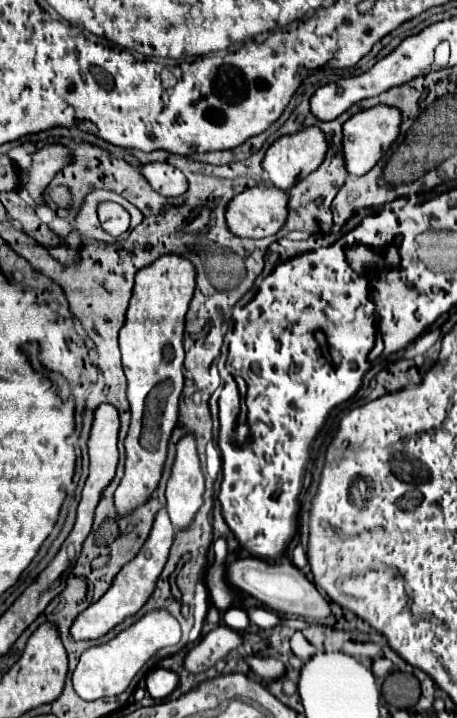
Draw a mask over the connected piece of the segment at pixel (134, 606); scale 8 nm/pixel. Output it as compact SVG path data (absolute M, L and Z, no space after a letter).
M162 509L156 515L152 533L150 533L146 545L142 547L142 551L136 555L134 563L128 563L116 575L116 579L114 579L112 587L106 591L106 595L100 601L96 601L94 605L90 605L86 611L82 611L82 615L78 615L78 619L72 623L70 635L74 637L74 641L98 639L98 637L106 635L108 631L112 631L116 625L120 625L126 617L132 617L142 609L142 605L152 595L152 591L156 587L156 581L158 581L158 577L160 577L160 573L164 569L164 563L168 559L168 551L170 551L172 541L174 541L174 527L170 523L170 517L168 517L166 509Z

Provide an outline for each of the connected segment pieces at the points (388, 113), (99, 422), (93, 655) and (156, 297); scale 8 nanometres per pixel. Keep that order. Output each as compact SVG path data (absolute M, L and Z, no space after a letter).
M376 105L372 109L352 115L344 123L344 157L346 157L346 169L350 171L350 175L360 177L368 173L398 139L400 125L402 125L402 111L390 105Z
M104 403L96 409L94 413L94 425L92 425L92 435L88 441L88 455L90 455L90 475L86 479L84 491L82 491L82 499L78 505L78 517L76 517L76 527L72 533L84 533L88 535L92 529L92 521L94 521L94 509L102 497L102 491L110 485L110 481L116 475L116 467L118 467L118 431L120 431L120 417L118 417L118 409L110 403Z
M164 609L150 611L140 621L136 621L132 627L128 627L126 631L122 631L114 639L110 639L108 643L98 645L98 647L90 647L82 653L78 667L72 675L74 689L86 701L120 695L128 689L134 675L146 665L146 661L158 649L168 647L168 645L176 645L178 641L180 641L180 623Z
M166 253L158 257L152 265L146 265L136 273L136 283L134 283L134 293L132 293L130 307L126 313L126 323L120 329L120 351L122 351L124 373L128 377L128 401L130 401L132 423L130 423L130 431L124 443L126 445L124 477L114 493L114 507L116 507L118 517L130 515L130 511L146 503L146 499L150 499L150 495L154 493L162 477L162 469L164 469L166 453L168 453L168 441L178 423L178 401L184 389L182 339L184 339L186 311L188 311L188 303L192 301L194 289L196 289L196 269L192 261L176 253Z

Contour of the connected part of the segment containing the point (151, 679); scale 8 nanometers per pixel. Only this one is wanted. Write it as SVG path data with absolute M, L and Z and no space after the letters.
M154 669L146 677L146 685L148 685L148 693L154 699L166 699L180 685L180 677L178 673L168 669Z

